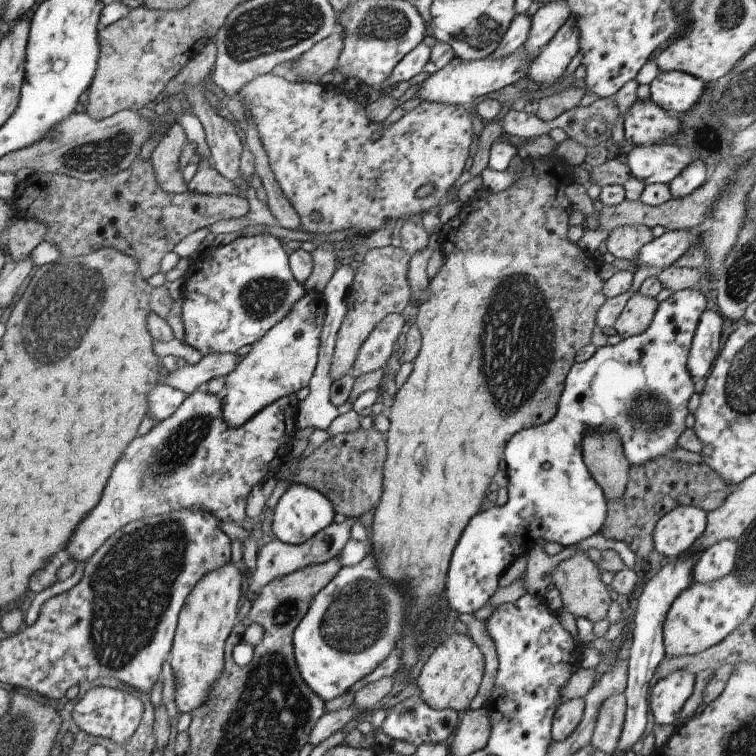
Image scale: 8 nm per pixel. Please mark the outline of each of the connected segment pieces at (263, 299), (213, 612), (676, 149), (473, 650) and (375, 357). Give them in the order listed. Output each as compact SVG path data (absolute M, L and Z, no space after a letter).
M259 234L250 238L240 237L226 246L209 248L198 259L201 266L197 266L197 271L184 281L180 316L185 330L195 334L195 338L185 336L186 344L195 348L202 356L234 353L241 346L257 342L271 326L287 316L291 306L305 293L302 284L292 278L287 252L273 236Z
M229 560L220 568L203 574L195 582L195 587L187 594L187 599L179 610L167 660L173 671L173 702L179 713L189 713L193 708L199 708L207 700L211 686L221 676L225 640L236 624L235 616L238 612L237 601L241 592L240 581L243 571L241 567L241 564Z
M640 145L627 154L627 168L644 185L667 184L679 176L697 158L685 147L676 145Z
M452 633L425 660L417 676L419 698L427 702L427 706L442 710L451 708L457 713L463 713L469 707L475 696L484 669L484 660L475 643L468 636Z
M405 313L383 316L361 344L348 374L358 377L371 370L379 370L379 368L386 368L392 364L393 361L389 356L393 352L393 344L401 333L404 322Z

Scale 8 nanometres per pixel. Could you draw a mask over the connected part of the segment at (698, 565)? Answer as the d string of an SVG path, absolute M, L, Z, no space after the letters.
M719 540L699 554L693 562L693 582L713 582L727 576L737 558L735 540Z

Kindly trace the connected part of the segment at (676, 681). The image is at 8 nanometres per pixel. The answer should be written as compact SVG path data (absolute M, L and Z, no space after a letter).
M675 670L657 681L649 692L651 716L657 725L669 725L679 716L683 702L691 698L695 675L685 670Z

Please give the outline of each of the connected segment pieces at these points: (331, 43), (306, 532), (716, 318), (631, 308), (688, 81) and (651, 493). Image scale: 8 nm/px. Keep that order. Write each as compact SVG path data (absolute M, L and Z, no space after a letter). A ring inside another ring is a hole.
M334 24L331 35L316 44L309 50L299 54L297 58L291 60L289 71L294 76L302 77L304 81L317 84L320 78L330 72L339 58L339 52L343 48L343 30L339 24Z
M290 484L272 511L271 534L276 540L293 546L305 543L311 536L332 524L334 516L329 500L317 490L307 488L303 484Z
M704 310L700 315L687 352L686 368L693 380L706 377L718 357L721 324L722 317L713 310Z
M634 293L625 302L625 307L619 312L612 328L621 339L639 335L651 323L657 306L659 303L655 298Z
M660 71L649 83L649 99L663 111L687 112L704 94L699 78L680 71Z
M679 447L639 466L629 466L627 476L623 494L617 496L617 500L606 501L606 518L599 534L607 539L623 541L639 558L653 550L653 528L667 512L677 506L690 505L707 514L719 508L730 491L730 486L723 484L723 480L703 464L699 454ZM690 474L701 474L701 484L695 483L695 476L690 477ZM690 478L693 478L691 482Z

